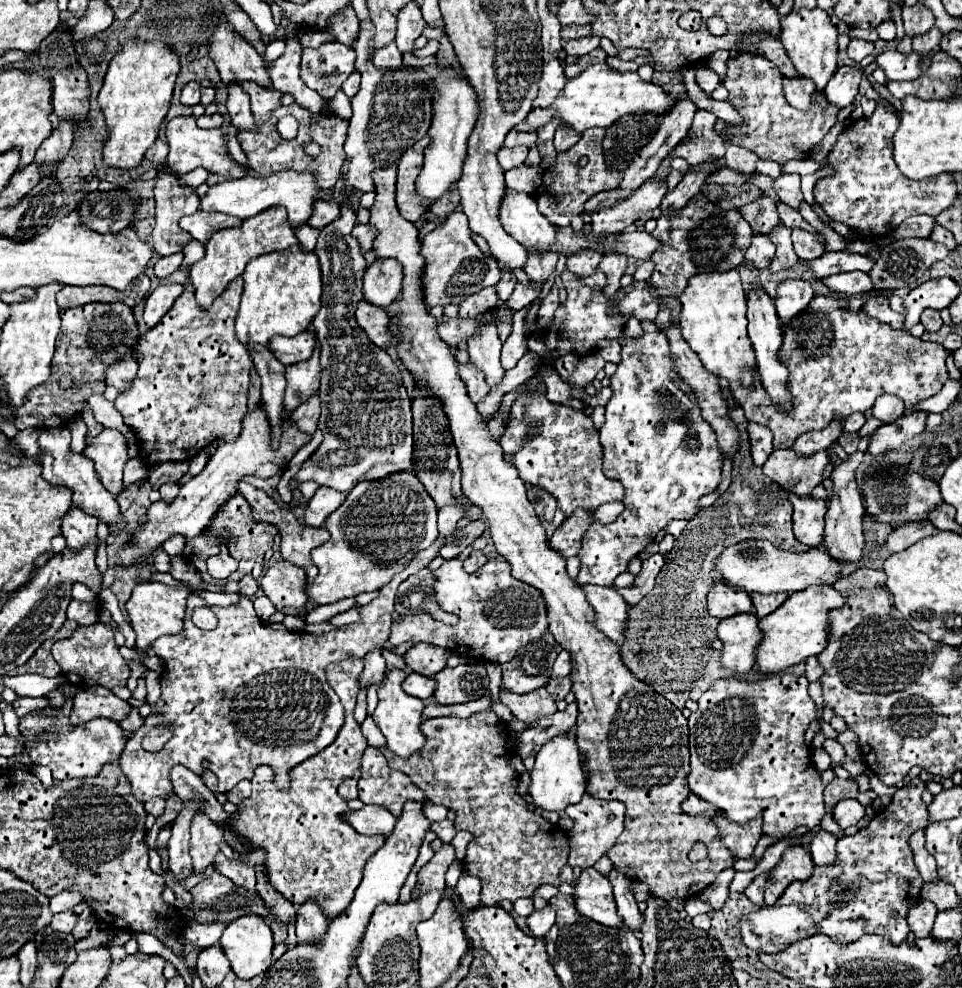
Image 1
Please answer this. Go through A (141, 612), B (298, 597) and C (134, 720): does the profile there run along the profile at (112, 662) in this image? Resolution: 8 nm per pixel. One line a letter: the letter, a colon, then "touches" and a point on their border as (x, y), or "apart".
A: apart
B: apart
C: apart

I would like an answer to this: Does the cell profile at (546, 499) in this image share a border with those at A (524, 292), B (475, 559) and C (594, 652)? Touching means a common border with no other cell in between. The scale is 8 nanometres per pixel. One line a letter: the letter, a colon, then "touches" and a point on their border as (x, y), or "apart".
A: apart
B: apart
C: touches (531, 504)

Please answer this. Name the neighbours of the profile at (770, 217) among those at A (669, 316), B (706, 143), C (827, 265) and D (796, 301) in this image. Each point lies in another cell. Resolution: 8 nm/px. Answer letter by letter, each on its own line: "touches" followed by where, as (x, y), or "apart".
A: touches (746, 221)
B: apart
C: apart
D: apart

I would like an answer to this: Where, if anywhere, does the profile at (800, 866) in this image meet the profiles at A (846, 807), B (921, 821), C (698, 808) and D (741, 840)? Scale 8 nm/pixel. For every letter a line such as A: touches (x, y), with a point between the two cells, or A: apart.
A: apart
B: touches (788, 886)
C: apart
D: apart

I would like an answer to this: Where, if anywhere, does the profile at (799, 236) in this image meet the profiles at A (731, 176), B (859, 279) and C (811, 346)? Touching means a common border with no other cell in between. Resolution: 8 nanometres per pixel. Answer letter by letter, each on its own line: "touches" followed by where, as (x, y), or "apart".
A: apart
B: apart
C: apart

